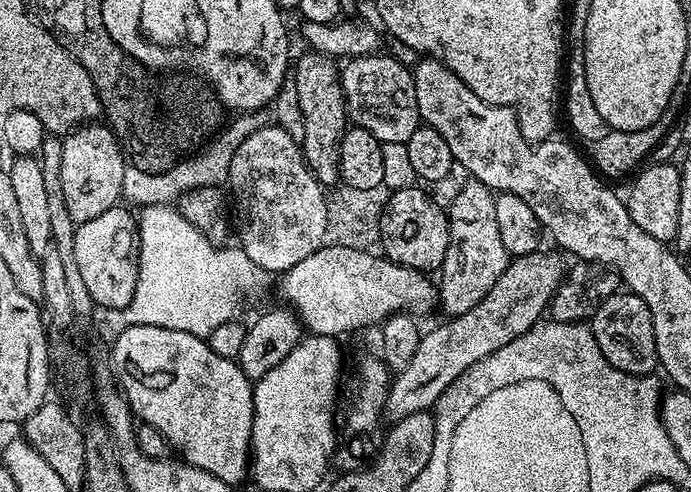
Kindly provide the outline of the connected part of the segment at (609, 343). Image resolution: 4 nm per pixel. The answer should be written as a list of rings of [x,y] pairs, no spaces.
[[[617,290],[613,296],[607,296],[601,304],[595,305],[590,327],[598,342],[598,350],[606,354],[606,362],[610,362],[610,366],[635,376],[657,371],[654,322],[650,322],[650,310],[646,310],[646,302],[642,302],[642,298],[627,290]]]

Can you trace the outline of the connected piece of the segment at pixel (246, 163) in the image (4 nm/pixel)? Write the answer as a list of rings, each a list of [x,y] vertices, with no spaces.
[[[265,126],[258,131],[250,134],[248,138],[240,146],[238,150],[234,150],[234,158],[231,159],[229,178],[226,183],[228,189],[232,191],[232,204],[236,207],[236,226],[234,228],[240,231],[240,240],[238,246],[246,254],[246,258],[250,258],[250,262],[254,262],[262,270],[266,270],[269,274],[283,274],[290,270],[290,266],[298,266],[298,262],[302,262],[302,258],[307,258],[309,254],[314,254],[314,250],[323,248],[323,235],[326,231],[327,224],[327,200],[325,189],[314,178],[314,174],[308,169],[308,163],[304,160],[304,153],[301,145],[298,143],[297,137],[292,136],[286,130],[279,126]]]

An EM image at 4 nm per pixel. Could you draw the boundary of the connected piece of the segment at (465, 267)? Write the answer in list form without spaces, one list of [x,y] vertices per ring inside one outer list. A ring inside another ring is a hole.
[[[468,178],[461,186],[460,193],[452,200],[452,205],[447,205],[448,214],[448,245],[446,246],[446,258],[438,269],[438,304],[444,307],[444,316],[451,318],[462,315],[471,307],[474,307],[481,298],[491,289],[498,278],[502,277],[506,270],[510,257],[506,246],[502,246],[502,237],[498,235],[498,217],[494,210],[496,196],[492,189],[487,188],[482,182]]]

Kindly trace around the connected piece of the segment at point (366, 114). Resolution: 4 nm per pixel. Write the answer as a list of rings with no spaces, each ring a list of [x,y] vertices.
[[[354,56],[340,68],[340,85],[348,119],[362,130],[370,130],[381,144],[407,144],[410,134],[422,126],[418,114],[418,98],[414,94],[412,68],[392,56]]]

